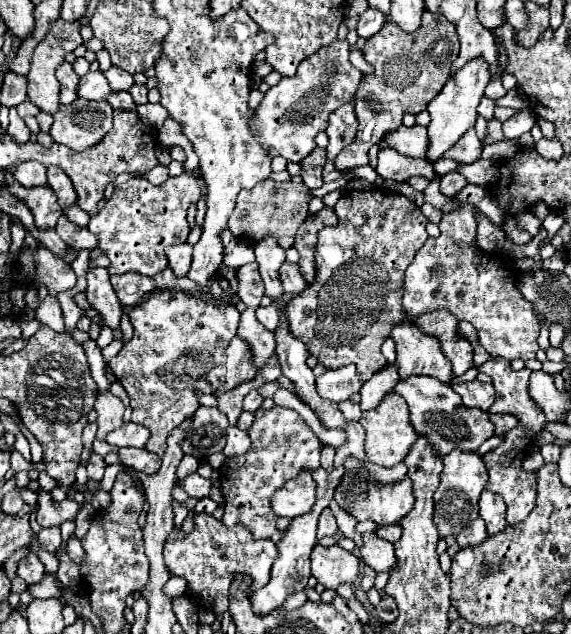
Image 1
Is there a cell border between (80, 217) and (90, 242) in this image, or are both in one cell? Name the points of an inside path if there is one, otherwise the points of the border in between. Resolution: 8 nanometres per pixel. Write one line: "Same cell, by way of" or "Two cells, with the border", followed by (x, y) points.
Two cells, with the border (63, 213), (72, 222), (74, 222), (74, 224), (77, 224), (78, 226), (88, 227)

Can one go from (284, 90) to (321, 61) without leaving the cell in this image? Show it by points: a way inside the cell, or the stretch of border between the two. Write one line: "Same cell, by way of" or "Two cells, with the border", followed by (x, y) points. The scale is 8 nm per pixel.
Same cell, by way of (308, 83)

